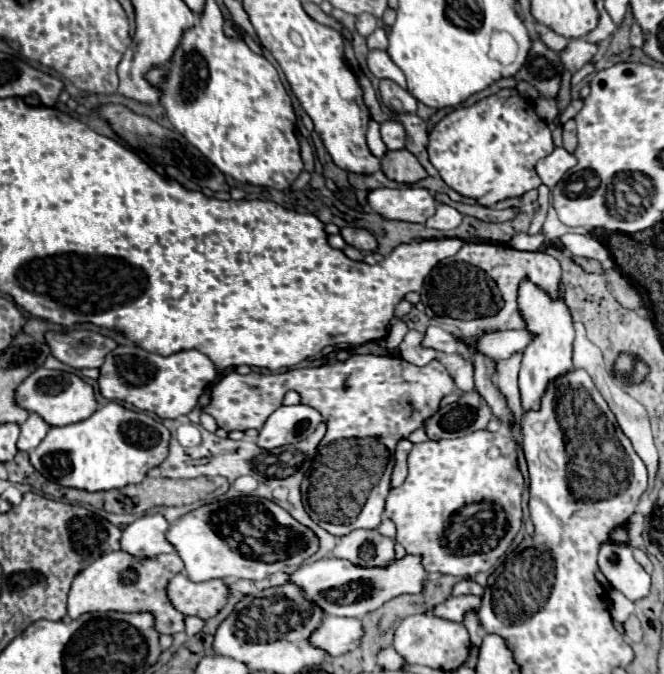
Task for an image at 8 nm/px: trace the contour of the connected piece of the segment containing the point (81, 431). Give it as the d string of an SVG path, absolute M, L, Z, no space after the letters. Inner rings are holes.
M109 401L107 405L99 407L89 419L65 425L65 427L51 427L47 437L29 453L31 465L45 475L45 479L61 485L61 487L75 487L83 491L107 491L107 489L123 489L129 483L141 483L149 469L161 465L167 457L169 449L169 431L163 423L155 421L147 413L137 413L125 409L119 403Z

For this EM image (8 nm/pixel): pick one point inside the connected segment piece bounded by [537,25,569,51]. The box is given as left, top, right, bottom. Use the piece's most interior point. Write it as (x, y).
(550, 38)

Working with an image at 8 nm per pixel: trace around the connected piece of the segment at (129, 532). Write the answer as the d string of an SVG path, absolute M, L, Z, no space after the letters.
M161 513L155 515L143 515L137 521L133 521L131 525L127 525L123 529L123 537L121 537L121 549L135 555L135 557L157 557L161 553L173 553L175 547L171 547L171 543L167 543L167 533L169 523Z

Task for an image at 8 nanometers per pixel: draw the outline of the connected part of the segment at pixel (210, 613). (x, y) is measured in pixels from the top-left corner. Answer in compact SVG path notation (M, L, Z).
M177 573L167 583L167 597L183 615L211 619L225 607L229 599L229 587L221 579L193 583L185 573Z

